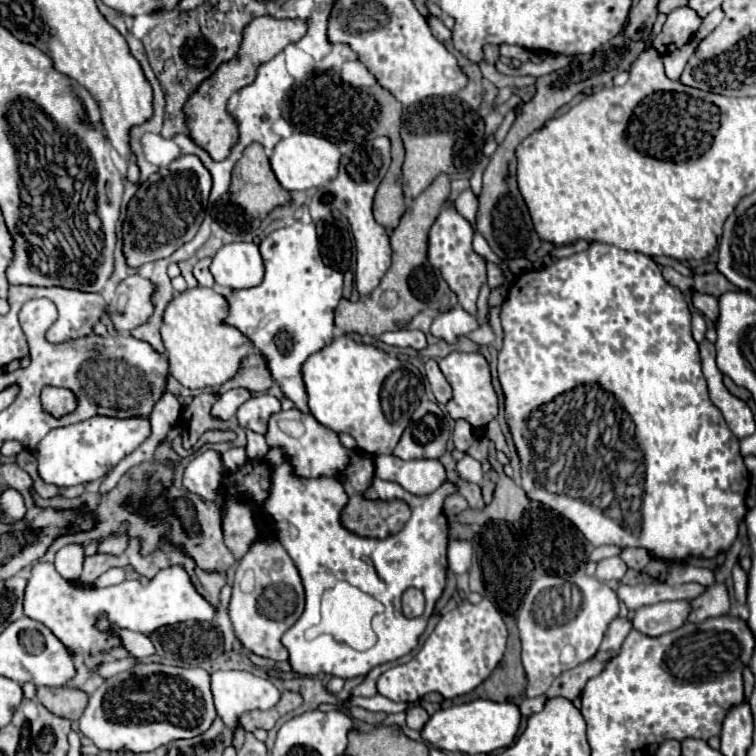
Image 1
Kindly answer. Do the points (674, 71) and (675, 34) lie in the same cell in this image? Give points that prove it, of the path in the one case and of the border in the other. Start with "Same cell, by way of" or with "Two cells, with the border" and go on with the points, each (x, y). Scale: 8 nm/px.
Two cells, with the border (663, 56), (678, 49), (678, 47), (682, 47), (682, 45), (688, 43), (695, 36)

